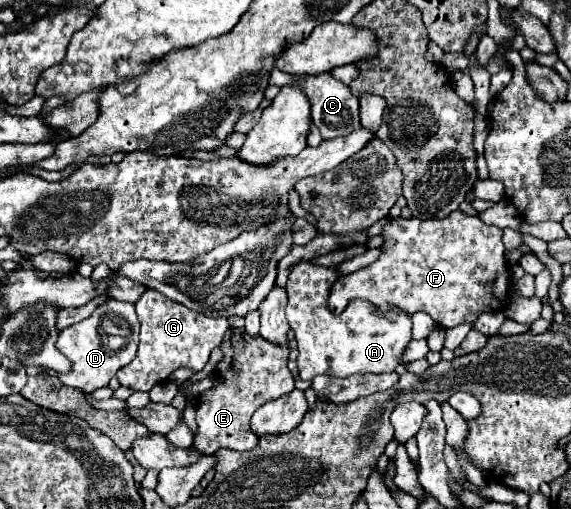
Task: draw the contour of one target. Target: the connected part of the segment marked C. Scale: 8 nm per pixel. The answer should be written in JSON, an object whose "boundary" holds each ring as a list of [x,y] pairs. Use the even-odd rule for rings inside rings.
{"boundary":[[[274,69],[270,73],[270,85],[286,85],[288,81],[300,81],[300,85],[304,87],[308,99],[312,101],[312,119],[314,119],[314,125],[320,129],[322,133],[322,139],[332,139],[332,137],[340,137],[340,135],[346,135],[346,133],[352,133],[352,131],[358,131],[362,125],[360,125],[360,107],[358,107],[358,99],[350,93],[350,89],[334,79],[330,73],[322,73],[322,75],[314,75],[314,77],[298,77],[298,75],[286,75],[284,71],[278,71]]]}

